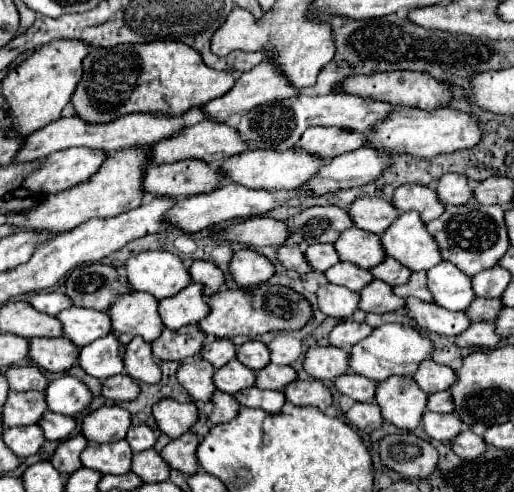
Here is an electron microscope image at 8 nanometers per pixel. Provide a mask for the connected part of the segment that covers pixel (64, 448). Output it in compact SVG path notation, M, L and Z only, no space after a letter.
M83 434L67 438L63 444L59 444L59 448L55 450L51 464L61 472L61 474L73 474L75 470L79 470L83 464L79 460L79 454L85 450L87 446L87 438Z

